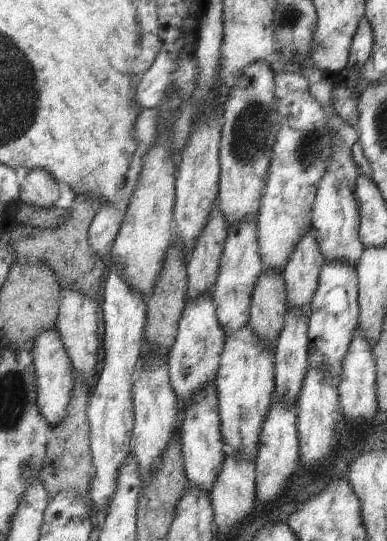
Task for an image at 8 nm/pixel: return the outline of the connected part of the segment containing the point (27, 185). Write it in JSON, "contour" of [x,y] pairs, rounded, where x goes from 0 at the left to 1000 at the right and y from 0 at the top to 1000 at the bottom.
{"contour":[[[109,312],[78,314],[52,338],[52,351],[54,373],[103,388],[129,386],[158,364],[152,336],[121,314]]]}

